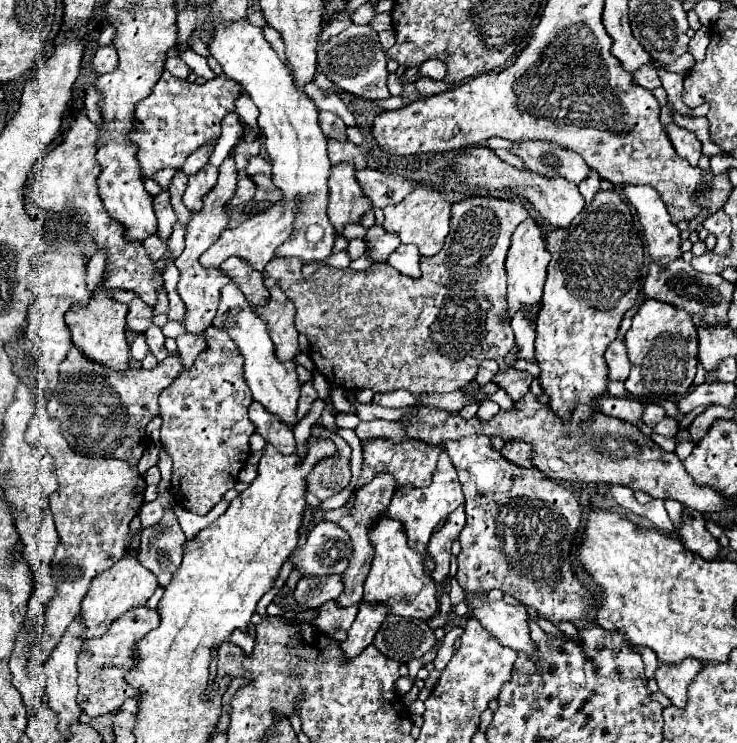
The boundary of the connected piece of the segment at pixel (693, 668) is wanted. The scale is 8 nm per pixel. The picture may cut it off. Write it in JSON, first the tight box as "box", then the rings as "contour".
{"box":[655,659,703,707],"contour":[[[685,659],[679,665],[661,665],[655,671],[655,681],[659,689],[673,701],[677,707],[685,707],[687,703],[687,687],[693,683],[703,663],[697,659]]]}

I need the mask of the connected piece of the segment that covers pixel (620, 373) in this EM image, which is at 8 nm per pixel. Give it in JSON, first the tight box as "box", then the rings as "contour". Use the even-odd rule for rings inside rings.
{"box":[605,339,629,381],"contour":[[[615,339],[607,351],[605,351],[605,361],[609,367],[609,379],[619,379],[625,381],[629,375],[629,359],[627,359],[627,347],[623,341]]]}

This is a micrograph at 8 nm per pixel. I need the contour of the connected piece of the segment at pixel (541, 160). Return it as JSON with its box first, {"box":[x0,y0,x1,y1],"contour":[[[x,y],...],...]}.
{"box":[511,141,589,183],"contour":[[[521,141],[515,149],[511,149],[511,153],[519,155],[525,161],[527,169],[545,175],[547,179],[563,177],[571,183],[581,183],[589,175],[589,167],[581,155],[561,149],[553,143]]]}

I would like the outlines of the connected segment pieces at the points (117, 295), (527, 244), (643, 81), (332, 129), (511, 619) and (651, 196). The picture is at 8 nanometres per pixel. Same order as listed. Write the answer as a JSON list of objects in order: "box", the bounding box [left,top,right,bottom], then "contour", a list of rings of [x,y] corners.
[{"box":[113,291,153,333],"contour":[[[113,291],[113,299],[127,303],[129,313],[127,313],[127,327],[135,333],[143,333],[153,325],[153,309],[139,297],[133,295],[131,291]]]},{"box":[507,217,551,319],"contour":[[[531,217],[525,219],[523,223],[517,225],[513,237],[511,237],[511,247],[507,253],[507,317],[511,319],[515,311],[519,311],[521,305],[531,305],[533,311],[537,311],[537,307],[541,305],[541,293],[543,293],[543,285],[545,285],[545,277],[547,277],[547,265],[551,261],[551,255],[545,247],[545,233],[543,229],[537,225],[537,221],[533,221]]]},{"box":[633,65,661,91],"contour":[[[645,65],[645,67],[641,67],[639,71],[635,71],[635,73],[633,73],[633,81],[635,81],[637,85],[649,89],[649,91],[653,91],[655,87],[661,85],[661,79],[659,79],[659,75],[657,75],[657,71],[655,71],[653,65]]]},{"box":[319,111,347,141],"contour":[[[321,111],[319,113],[319,125],[327,137],[335,137],[337,141],[347,141],[347,133],[345,133],[347,125],[335,113]]]},{"box":[465,597,537,659],"contour":[[[467,597],[465,603],[469,605],[471,615],[503,645],[529,655],[531,659],[537,657],[537,643],[533,643],[529,635],[529,613],[523,605],[507,605],[505,601],[489,603],[479,597]]]},{"box":[623,185,681,265],"contour":[[[625,185],[623,195],[639,213],[651,259],[665,265],[681,257],[679,229],[671,223],[671,215],[659,193],[649,185]]]}]

